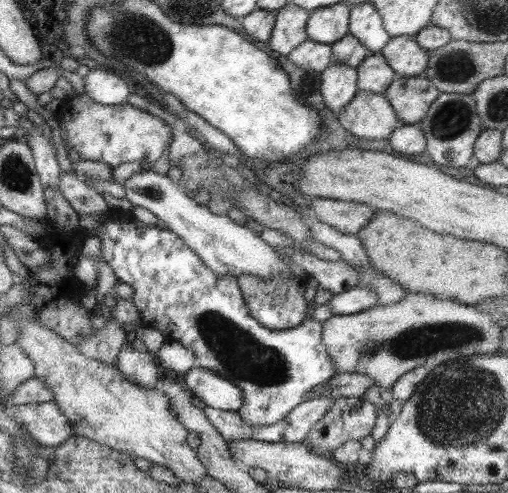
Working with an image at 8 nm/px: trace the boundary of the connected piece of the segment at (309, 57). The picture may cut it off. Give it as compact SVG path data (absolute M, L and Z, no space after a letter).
M308 39L296 46L286 57L291 64L315 72L325 70L333 61L330 45L319 44Z

